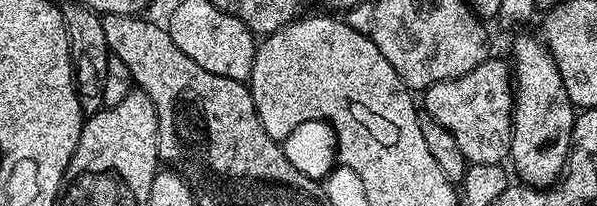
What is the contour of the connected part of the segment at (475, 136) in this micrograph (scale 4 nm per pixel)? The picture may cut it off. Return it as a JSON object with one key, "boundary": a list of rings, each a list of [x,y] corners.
{"boundary":[[[495,56],[457,79],[444,80],[424,89],[421,104],[426,115],[451,130],[466,163],[495,165],[502,163],[509,154],[514,95],[510,65]]]}

